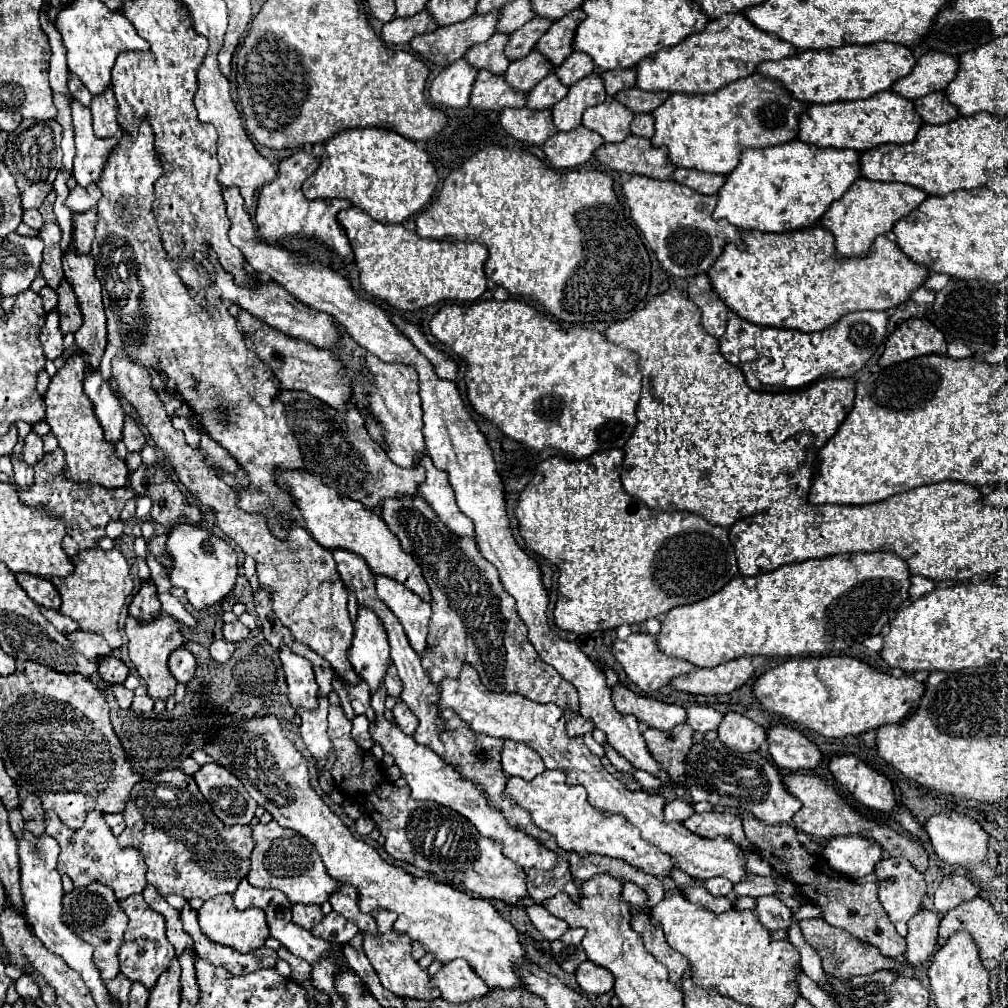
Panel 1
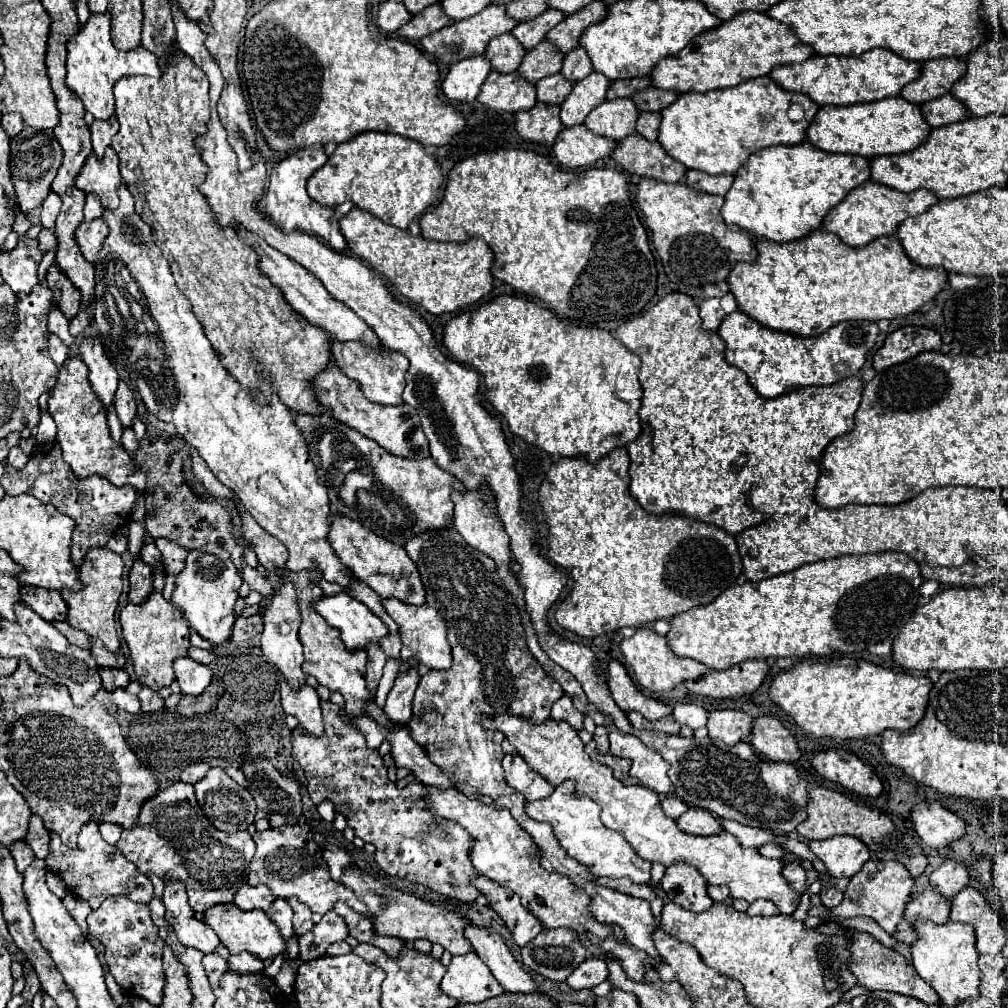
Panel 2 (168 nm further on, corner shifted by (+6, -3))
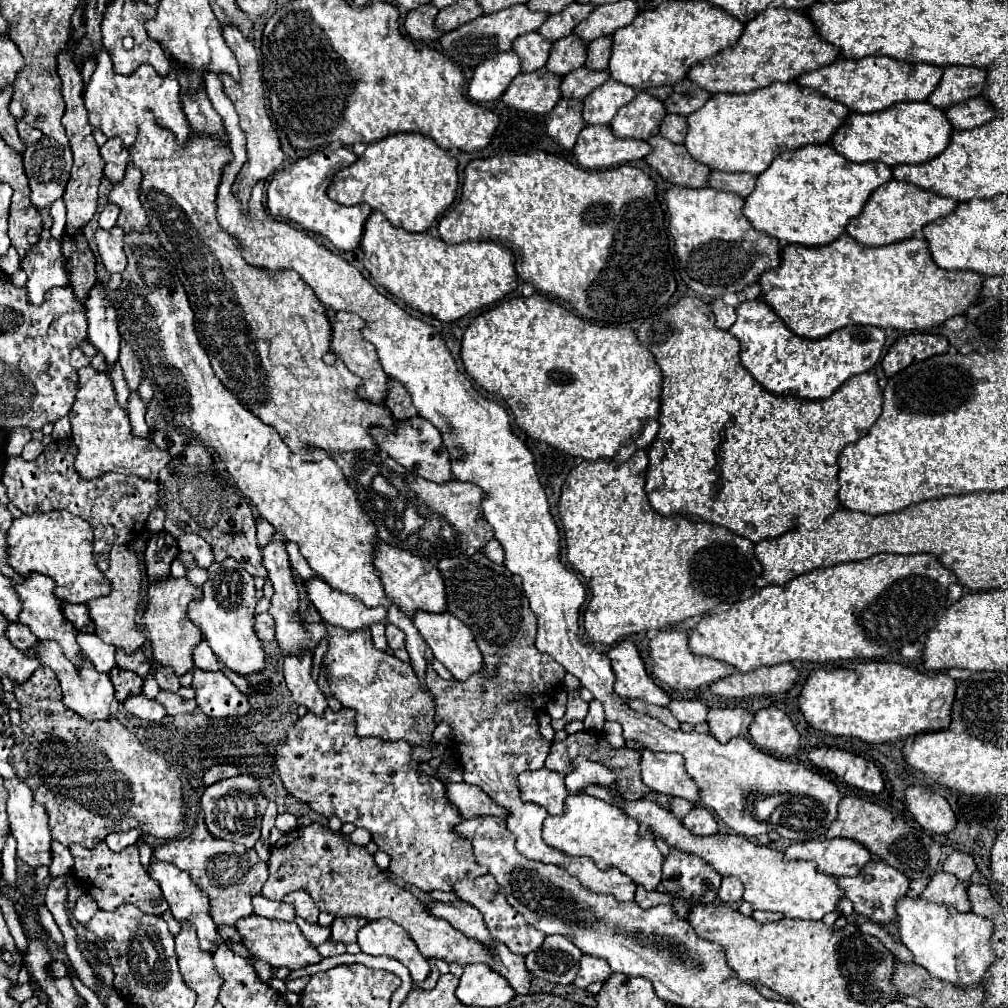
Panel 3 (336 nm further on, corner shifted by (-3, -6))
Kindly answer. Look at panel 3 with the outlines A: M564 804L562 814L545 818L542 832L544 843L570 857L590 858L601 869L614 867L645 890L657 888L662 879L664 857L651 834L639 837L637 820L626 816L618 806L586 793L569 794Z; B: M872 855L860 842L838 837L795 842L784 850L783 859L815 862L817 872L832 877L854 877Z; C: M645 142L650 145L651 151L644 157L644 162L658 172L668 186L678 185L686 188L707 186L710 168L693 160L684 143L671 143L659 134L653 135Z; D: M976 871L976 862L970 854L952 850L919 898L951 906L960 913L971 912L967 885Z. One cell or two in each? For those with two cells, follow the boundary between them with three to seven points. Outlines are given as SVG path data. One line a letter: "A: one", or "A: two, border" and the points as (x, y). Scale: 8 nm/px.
A: one
B: one
C: one
D: two, border (940, 870), (953, 873), (967, 884)

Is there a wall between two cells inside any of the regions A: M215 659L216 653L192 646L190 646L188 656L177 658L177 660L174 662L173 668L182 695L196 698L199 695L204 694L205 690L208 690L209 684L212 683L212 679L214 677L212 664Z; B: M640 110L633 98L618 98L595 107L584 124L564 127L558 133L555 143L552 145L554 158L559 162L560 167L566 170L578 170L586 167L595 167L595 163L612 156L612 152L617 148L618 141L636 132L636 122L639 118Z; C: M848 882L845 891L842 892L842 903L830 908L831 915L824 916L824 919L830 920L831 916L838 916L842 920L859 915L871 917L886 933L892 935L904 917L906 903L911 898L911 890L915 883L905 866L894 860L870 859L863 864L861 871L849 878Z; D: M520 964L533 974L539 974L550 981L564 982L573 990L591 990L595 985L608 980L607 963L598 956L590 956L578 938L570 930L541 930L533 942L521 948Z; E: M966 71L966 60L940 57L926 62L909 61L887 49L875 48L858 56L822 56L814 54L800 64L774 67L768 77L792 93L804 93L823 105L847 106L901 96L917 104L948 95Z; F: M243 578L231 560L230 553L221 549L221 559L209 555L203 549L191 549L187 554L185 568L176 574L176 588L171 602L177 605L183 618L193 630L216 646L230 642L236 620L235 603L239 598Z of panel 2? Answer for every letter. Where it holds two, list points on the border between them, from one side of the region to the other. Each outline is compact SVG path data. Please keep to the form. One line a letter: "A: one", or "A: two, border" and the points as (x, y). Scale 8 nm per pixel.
A: two, border (187, 657), (199, 662), (211, 666)
B: two, border (584, 123), (597, 135), (610, 137), (617, 141)
C: one
D: two, border (588, 954), (566, 977), (565, 982)
E: two, border (922, 62), (918, 77), (909, 82), (900, 91), (900, 95)
F: one

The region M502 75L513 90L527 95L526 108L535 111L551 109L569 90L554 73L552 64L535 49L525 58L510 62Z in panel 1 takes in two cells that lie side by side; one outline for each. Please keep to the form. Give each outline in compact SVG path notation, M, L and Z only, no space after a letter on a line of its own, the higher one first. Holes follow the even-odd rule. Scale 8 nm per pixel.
M534 49L525 58L510 62L507 71L502 75L506 84L513 90L527 95L539 81L552 71L554 71L552 64Z
M552 71L527 93L526 108L535 111L551 109L559 103L559 99L567 95L568 90Z

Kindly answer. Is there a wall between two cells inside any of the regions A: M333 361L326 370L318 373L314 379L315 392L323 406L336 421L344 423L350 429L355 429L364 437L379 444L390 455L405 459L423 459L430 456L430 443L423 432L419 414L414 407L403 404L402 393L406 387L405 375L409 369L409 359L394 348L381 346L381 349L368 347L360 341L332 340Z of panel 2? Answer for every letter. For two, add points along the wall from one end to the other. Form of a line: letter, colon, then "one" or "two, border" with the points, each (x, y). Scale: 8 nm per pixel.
A: two, border (333, 361), (346, 376), (357, 384), (361, 393), (369, 400), (382, 405), (402, 404)

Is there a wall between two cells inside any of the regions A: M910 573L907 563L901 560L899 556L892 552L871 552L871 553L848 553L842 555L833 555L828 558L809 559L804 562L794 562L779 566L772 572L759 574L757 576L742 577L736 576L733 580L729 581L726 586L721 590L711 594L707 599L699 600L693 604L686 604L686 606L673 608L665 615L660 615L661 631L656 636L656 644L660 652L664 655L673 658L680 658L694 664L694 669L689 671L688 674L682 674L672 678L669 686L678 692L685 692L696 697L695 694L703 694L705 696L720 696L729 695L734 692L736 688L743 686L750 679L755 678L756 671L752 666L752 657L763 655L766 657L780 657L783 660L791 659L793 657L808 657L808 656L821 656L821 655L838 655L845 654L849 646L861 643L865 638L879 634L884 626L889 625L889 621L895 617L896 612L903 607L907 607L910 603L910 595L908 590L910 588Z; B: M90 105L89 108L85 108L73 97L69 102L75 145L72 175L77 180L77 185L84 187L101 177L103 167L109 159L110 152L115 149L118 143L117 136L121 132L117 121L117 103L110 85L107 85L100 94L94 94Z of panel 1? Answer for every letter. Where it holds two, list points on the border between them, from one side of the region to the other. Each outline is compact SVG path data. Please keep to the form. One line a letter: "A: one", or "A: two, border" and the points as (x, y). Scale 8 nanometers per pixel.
A: two, border (751, 657), (749, 655), (740, 655), (713, 667), (694, 667)
B: two, border (89, 108), (94, 132), (99, 137), (116, 137)

